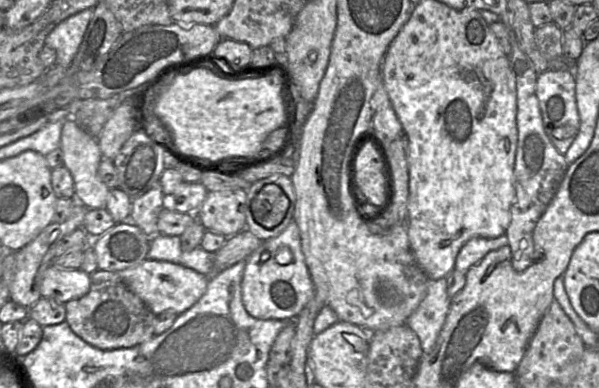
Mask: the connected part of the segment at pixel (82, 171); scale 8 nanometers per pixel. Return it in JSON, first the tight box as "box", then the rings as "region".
{"box":[60,118,110,209],"region":[[[73,118],[63,120],[60,139],[63,153],[63,166],[66,167],[74,182],[74,197],[88,209],[106,208],[110,189],[99,179],[97,170],[103,159],[97,138],[85,131]]]}

